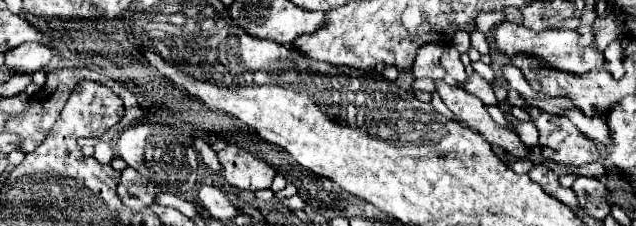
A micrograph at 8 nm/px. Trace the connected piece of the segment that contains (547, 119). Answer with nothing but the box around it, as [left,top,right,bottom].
[531,109,599,165]

